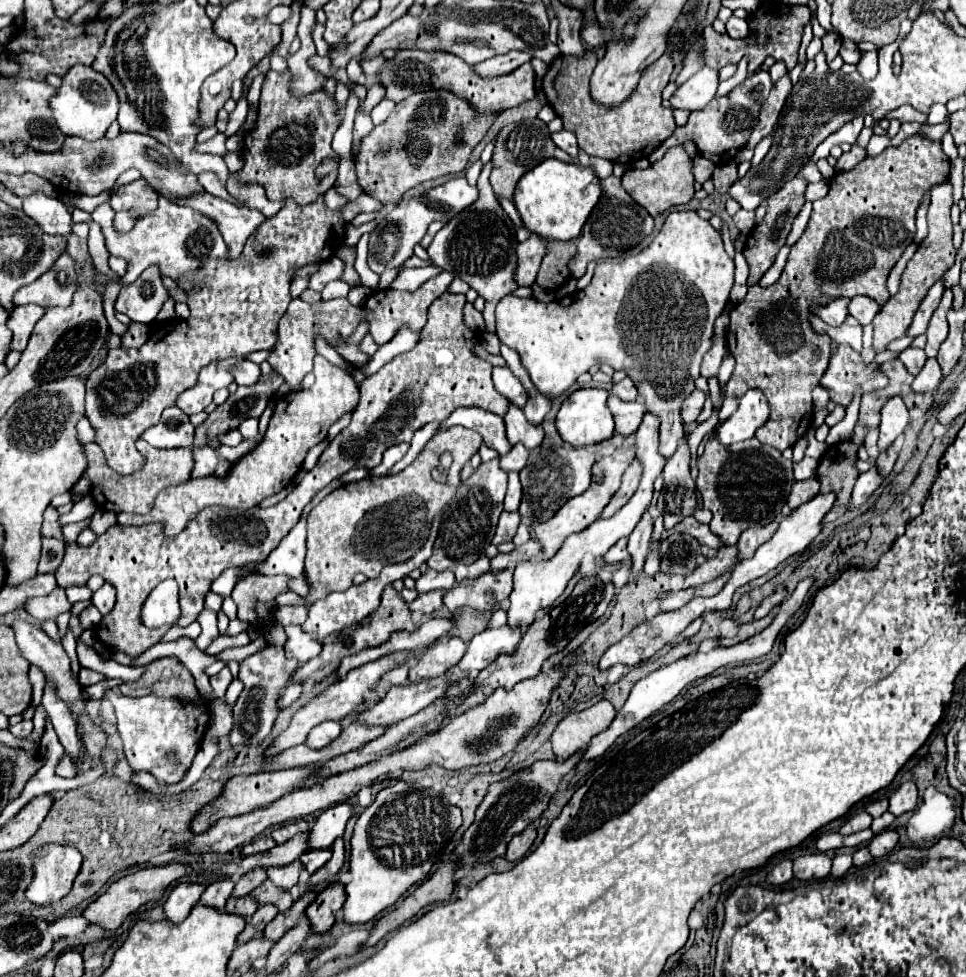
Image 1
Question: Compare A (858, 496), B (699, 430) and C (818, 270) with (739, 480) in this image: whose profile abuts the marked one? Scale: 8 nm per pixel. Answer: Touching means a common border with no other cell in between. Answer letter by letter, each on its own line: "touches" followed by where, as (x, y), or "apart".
A: apart
B: touches (698, 468)
C: touches (768, 444)

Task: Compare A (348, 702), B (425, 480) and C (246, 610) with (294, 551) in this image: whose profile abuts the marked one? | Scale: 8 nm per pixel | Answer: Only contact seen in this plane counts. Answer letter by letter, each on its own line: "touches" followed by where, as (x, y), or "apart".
A: apart
B: touches (305, 548)
C: touches (270, 575)

